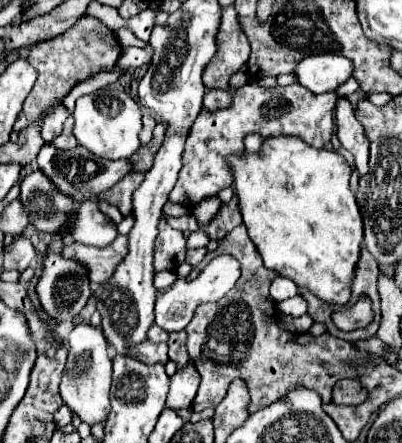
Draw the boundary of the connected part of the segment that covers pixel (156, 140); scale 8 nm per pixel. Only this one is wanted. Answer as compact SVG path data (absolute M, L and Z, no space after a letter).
M156 124L156 128L154 128L154 138L152 138L148 144L144 144L144 146L132 156L132 162L134 162L132 172L138 172L138 170L146 172L146 170L152 166L152 158L154 158L154 154L158 152L162 140L164 140L164 132L166 132L166 126Z

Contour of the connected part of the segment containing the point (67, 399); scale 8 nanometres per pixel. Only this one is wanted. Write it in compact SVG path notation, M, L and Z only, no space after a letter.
M74 326L68 336L68 362L62 372L60 396L64 404L78 414L78 418L90 426L104 422L110 414L110 374L112 362L108 356L108 342L102 330L92 326Z

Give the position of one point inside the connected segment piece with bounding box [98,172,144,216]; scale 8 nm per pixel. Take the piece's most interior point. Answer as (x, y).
(121, 194)

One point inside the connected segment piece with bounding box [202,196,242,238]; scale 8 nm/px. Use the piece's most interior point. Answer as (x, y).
(228, 217)

